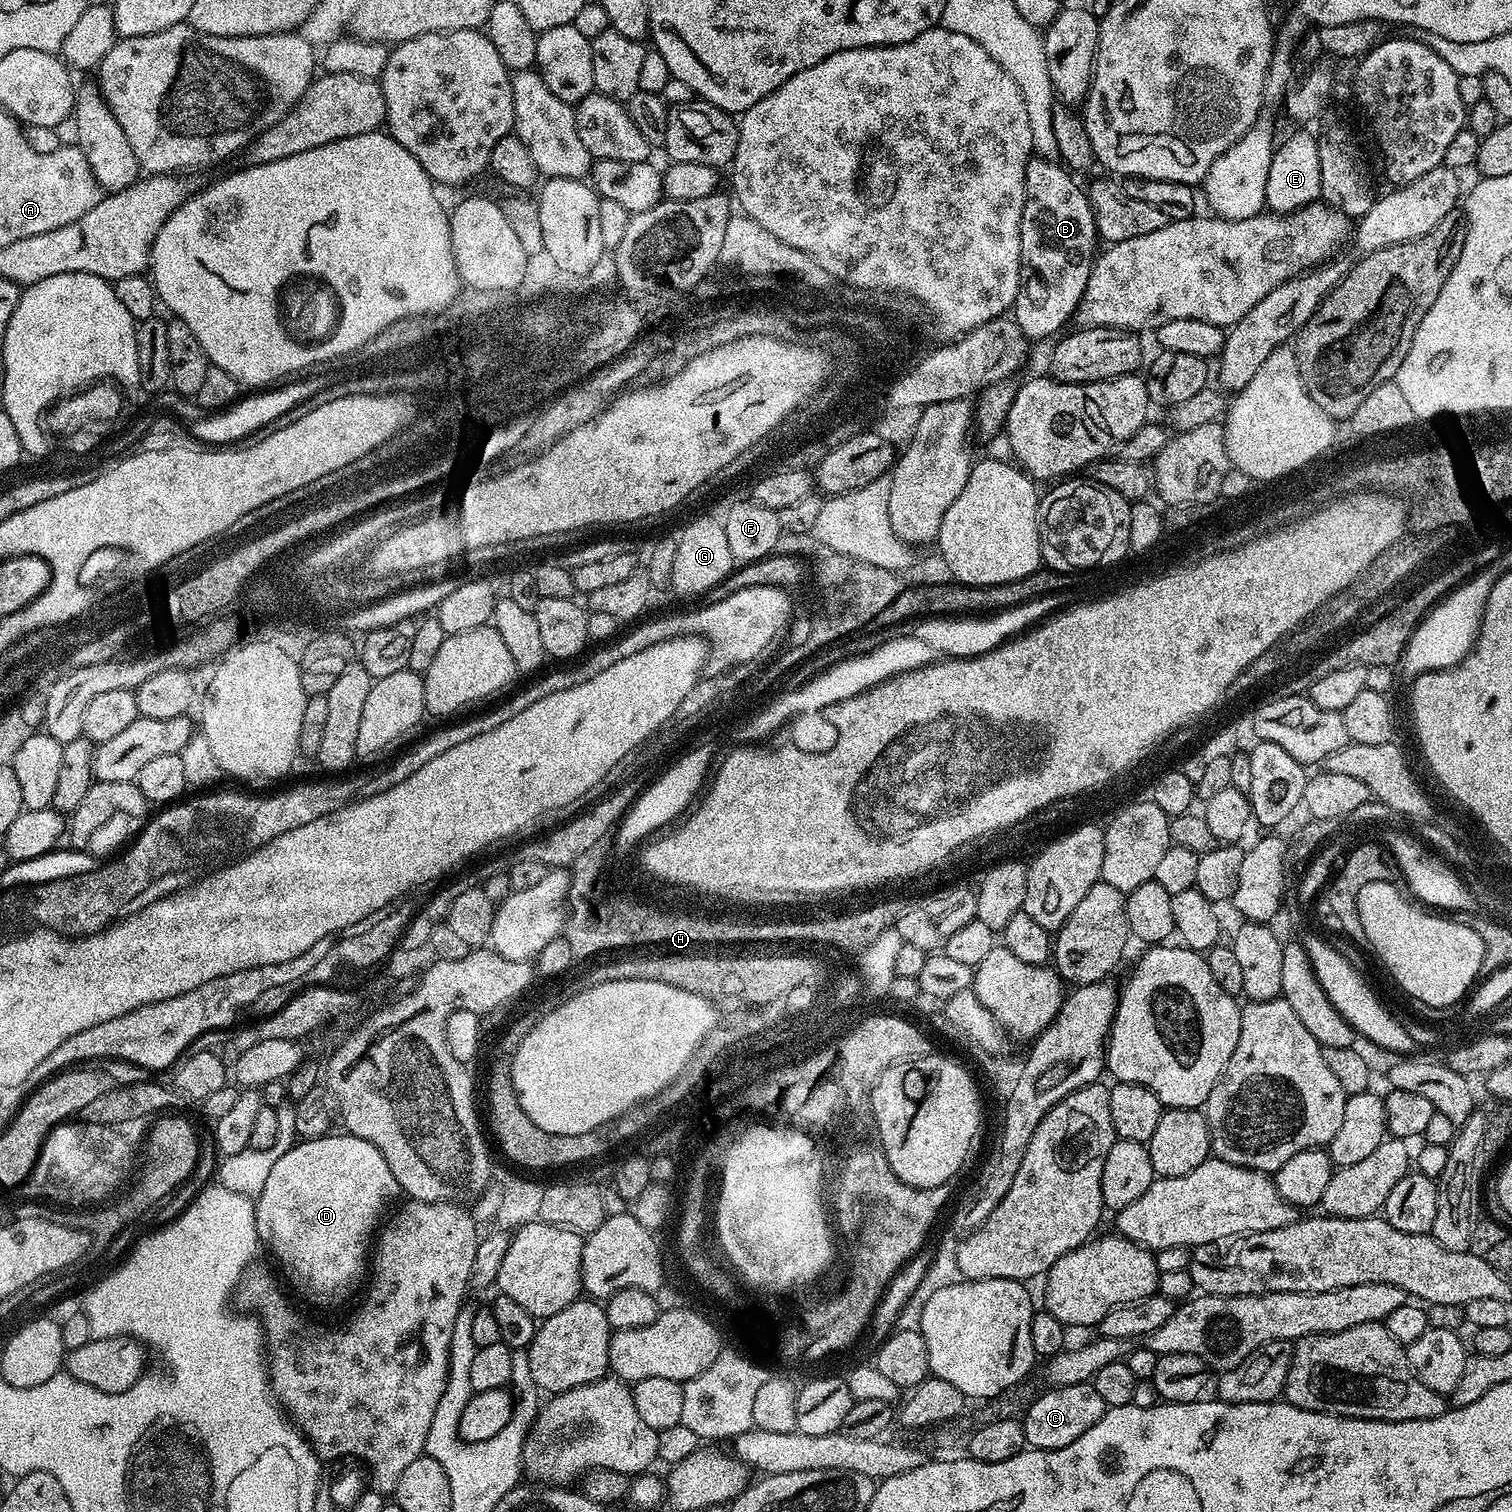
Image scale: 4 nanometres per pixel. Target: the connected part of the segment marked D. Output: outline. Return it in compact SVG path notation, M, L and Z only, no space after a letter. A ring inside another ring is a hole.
M336 1135L301 1139L296 1142L300 1144L293 1148L285 1147L266 1177L266 1186L262 1186L254 1200L259 1243L272 1251L293 1290L316 1308L336 1308L346 1303L352 1291L359 1286L360 1279L362 1284L370 1264L370 1249L378 1225L385 1215L384 1207L398 1192L394 1174L390 1174L390 1166L386 1166L386 1158L382 1158L378 1149L357 1136Z

